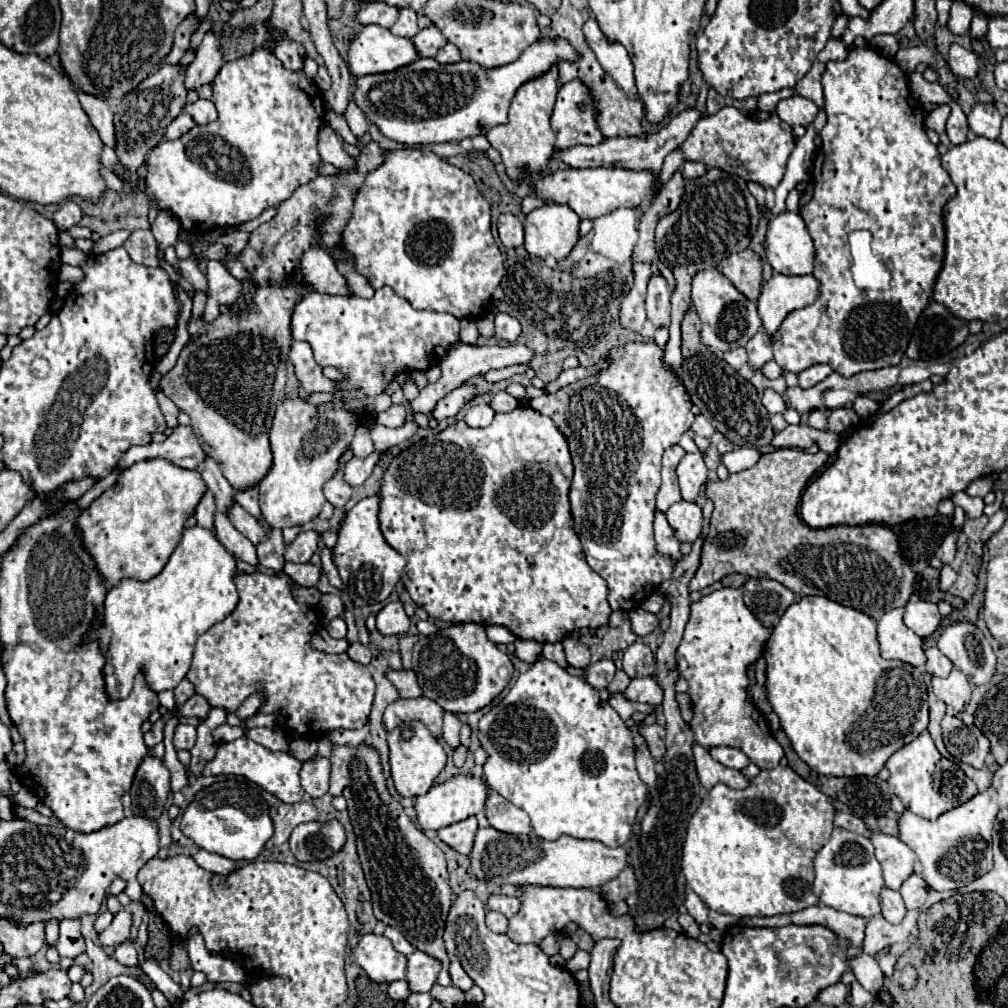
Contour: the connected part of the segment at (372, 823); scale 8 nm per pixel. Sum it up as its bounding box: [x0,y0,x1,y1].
[329,745,453,985]

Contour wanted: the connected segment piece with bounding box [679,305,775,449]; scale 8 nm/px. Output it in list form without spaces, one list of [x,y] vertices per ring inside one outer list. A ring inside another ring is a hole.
[[[693,305],[687,309],[683,323],[681,323],[681,337],[683,337],[683,365],[679,369],[679,375],[683,379],[683,385],[687,393],[691,395],[693,405],[701,409],[701,415],[713,423],[717,431],[721,431],[735,447],[755,447],[761,449],[771,443],[773,429],[769,425],[769,413],[761,405],[761,399],[755,391],[755,387],[743,379],[729,363],[713,355],[711,349],[701,345],[699,341],[699,329],[701,321]]]

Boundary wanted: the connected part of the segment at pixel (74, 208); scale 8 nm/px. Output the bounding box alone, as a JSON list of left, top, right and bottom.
[53,201,83,229]

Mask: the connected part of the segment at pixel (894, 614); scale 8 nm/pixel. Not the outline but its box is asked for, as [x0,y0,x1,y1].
[877,609,925,667]

